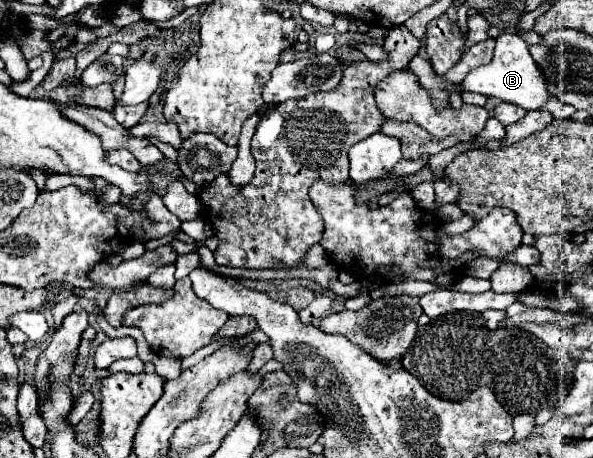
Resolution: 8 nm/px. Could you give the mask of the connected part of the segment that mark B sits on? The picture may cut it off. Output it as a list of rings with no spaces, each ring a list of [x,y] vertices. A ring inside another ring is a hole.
[[[502,33],[496,39],[494,59],[488,65],[480,65],[480,67],[472,69],[462,81],[462,91],[480,93],[486,97],[496,97],[500,101],[520,105],[528,111],[540,109],[550,97],[550,93],[546,89],[546,81],[544,81],[538,65],[532,61],[532,55],[528,51],[528,43],[524,43],[516,33]]]

